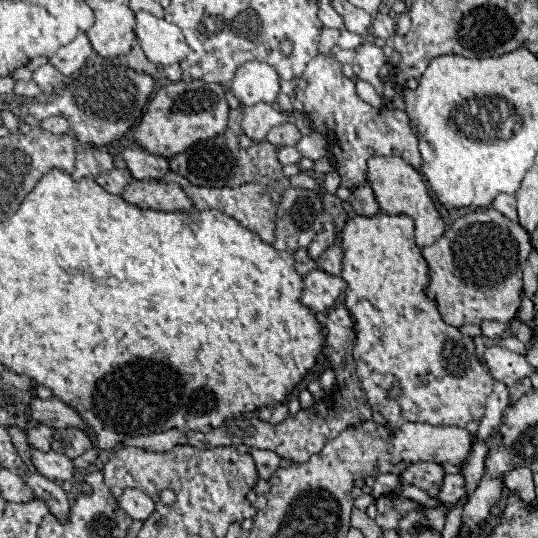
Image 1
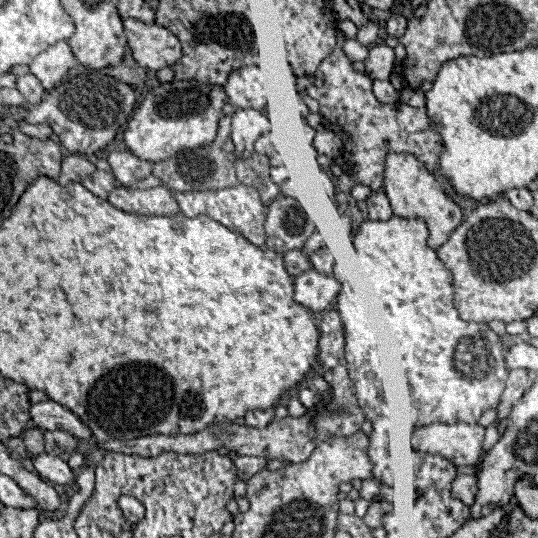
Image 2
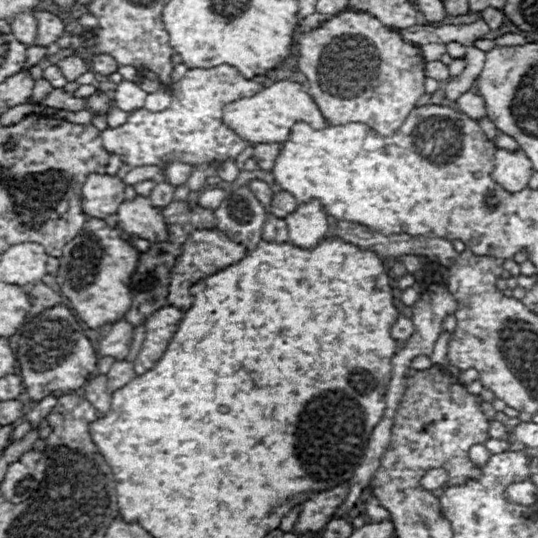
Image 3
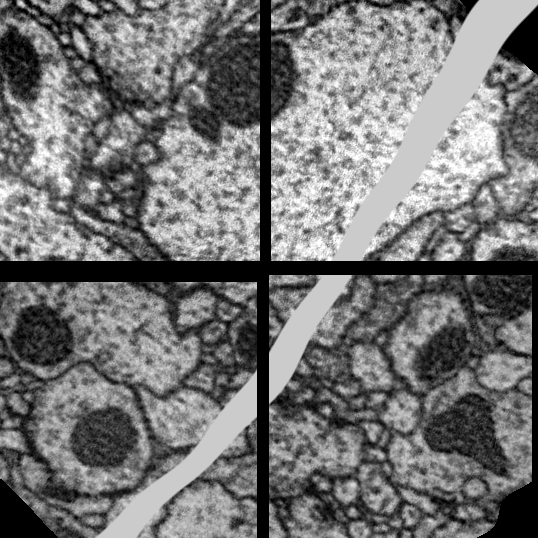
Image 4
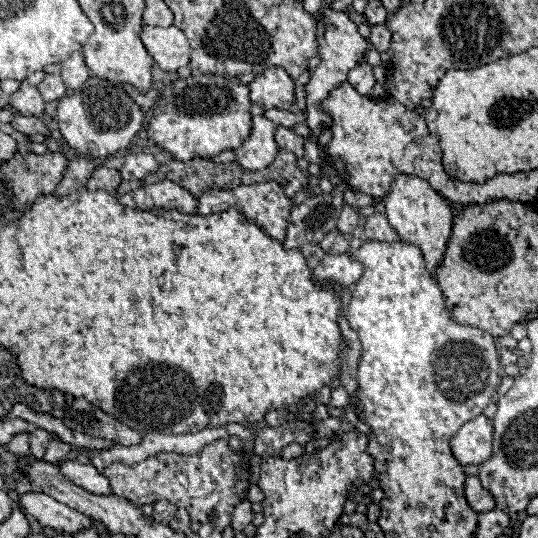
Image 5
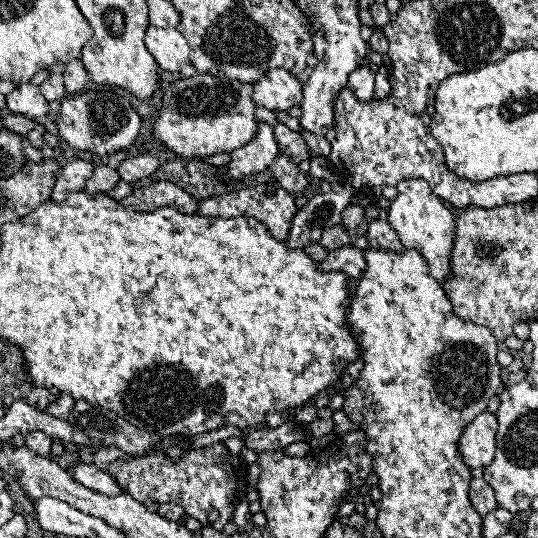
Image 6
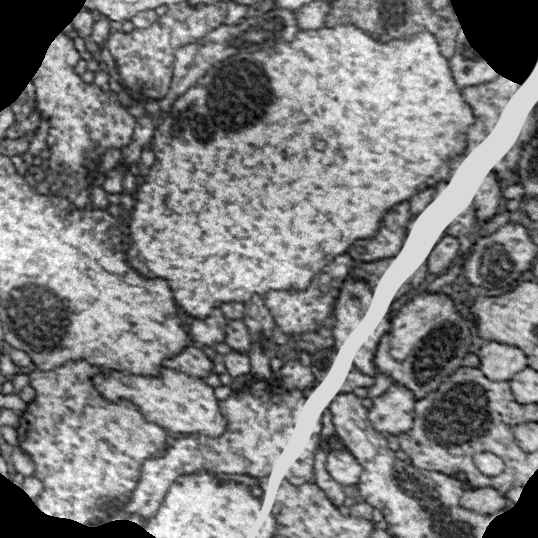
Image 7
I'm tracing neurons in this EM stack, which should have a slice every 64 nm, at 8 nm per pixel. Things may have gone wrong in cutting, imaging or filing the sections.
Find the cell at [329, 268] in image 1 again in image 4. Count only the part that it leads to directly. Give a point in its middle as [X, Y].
[213, 332]

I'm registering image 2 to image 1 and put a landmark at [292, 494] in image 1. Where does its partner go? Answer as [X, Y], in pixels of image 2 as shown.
[275, 499]

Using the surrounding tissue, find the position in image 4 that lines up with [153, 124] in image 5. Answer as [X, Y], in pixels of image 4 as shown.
[457, 305]

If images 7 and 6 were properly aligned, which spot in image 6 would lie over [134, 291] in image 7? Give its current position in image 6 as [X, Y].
[376, 331]

